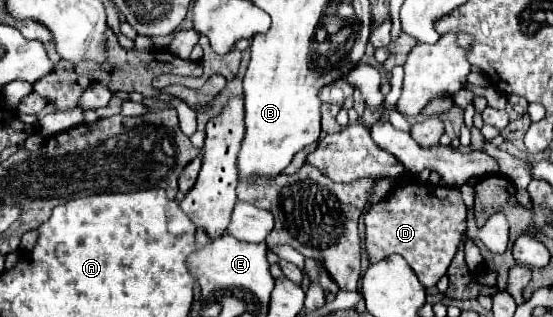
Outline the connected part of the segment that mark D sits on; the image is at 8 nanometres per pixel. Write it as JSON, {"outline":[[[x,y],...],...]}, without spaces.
{"outline":[[[409,176],[395,184],[383,202],[377,202],[367,210],[365,228],[369,262],[379,262],[389,254],[401,254],[417,274],[419,282],[429,288],[445,276],[459,250],[467,230],[467,210],[459,188],[421,184],[417,178]]]}

